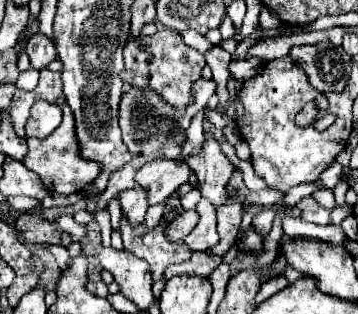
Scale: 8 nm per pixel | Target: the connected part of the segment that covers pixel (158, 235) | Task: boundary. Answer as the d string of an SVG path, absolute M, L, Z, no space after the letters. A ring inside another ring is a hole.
M126 215L120 217L120 233L124 239L124 247L148 261L154 281L164 279L164 271L168 265L184 263L194 253L184 241L170 241L166 237L168 223L168 219L162 219L158 227L148 227L146 223L132 225Z

